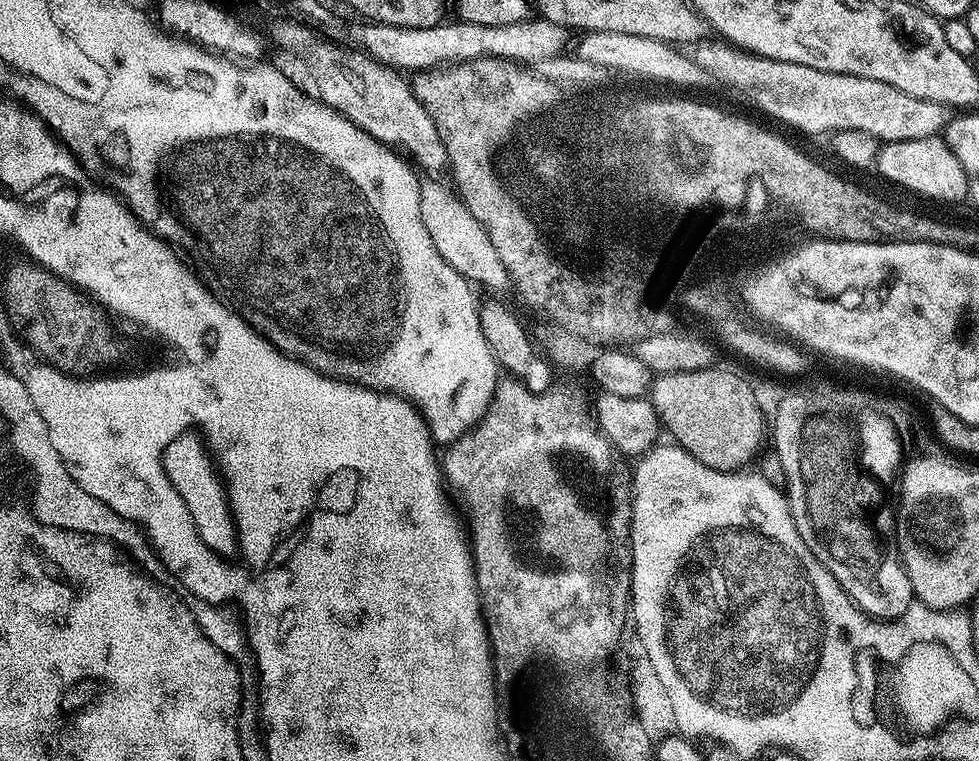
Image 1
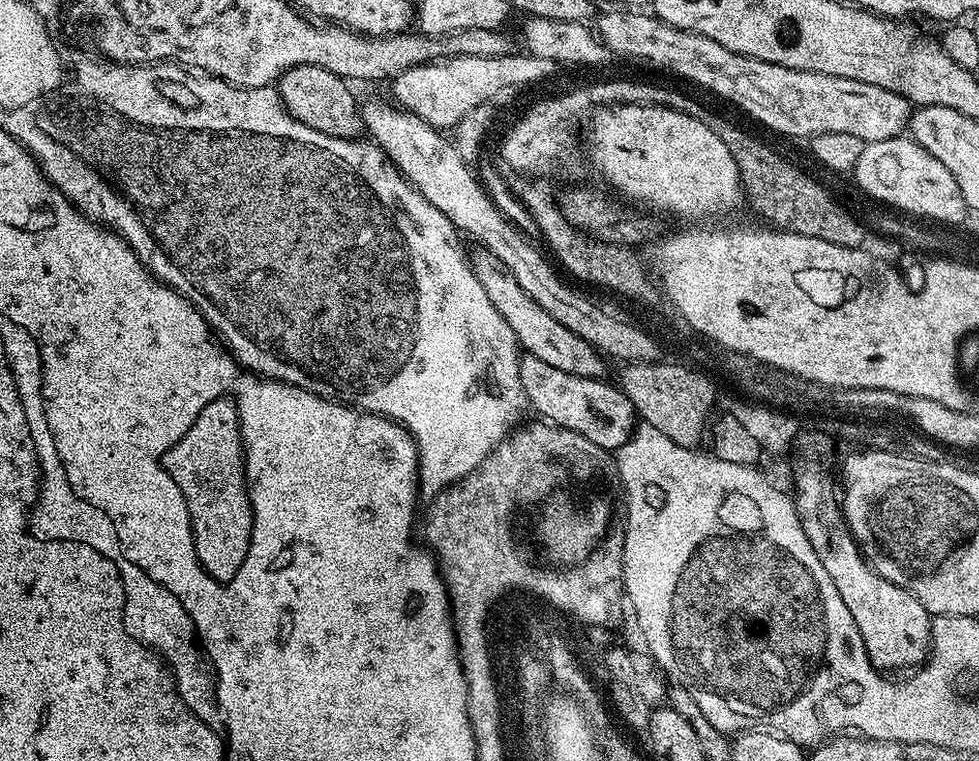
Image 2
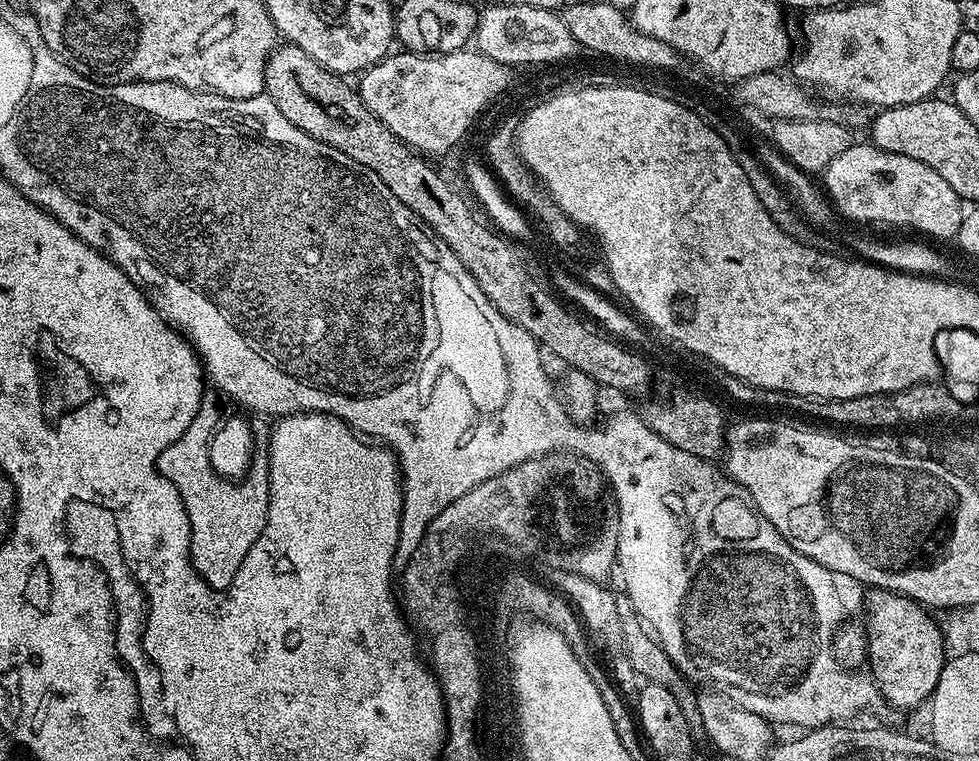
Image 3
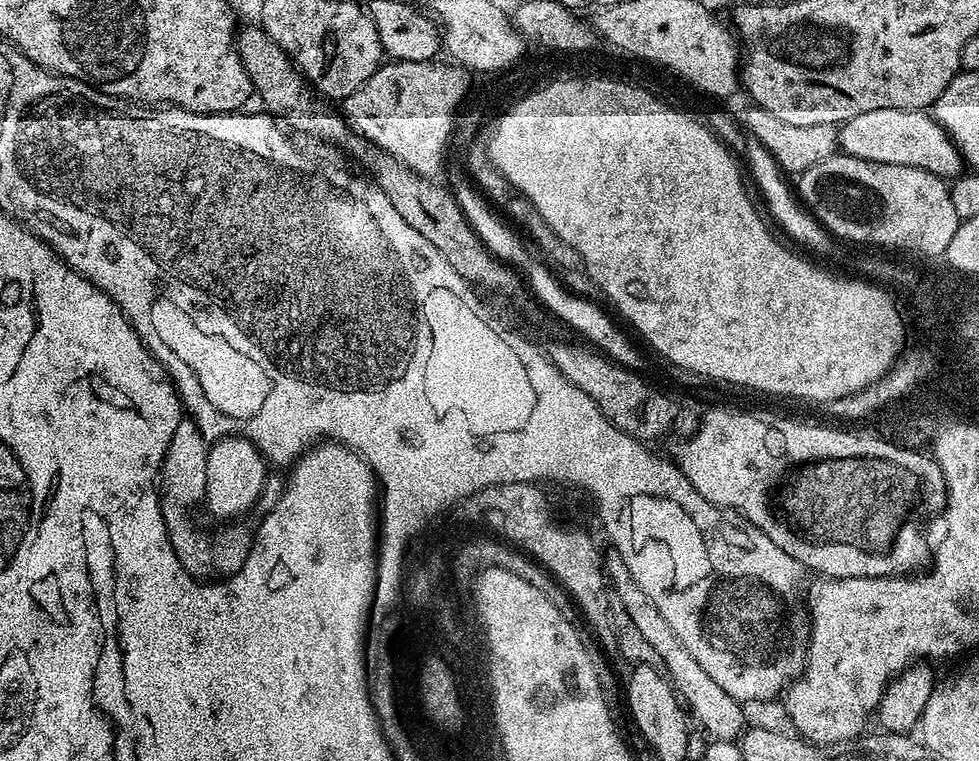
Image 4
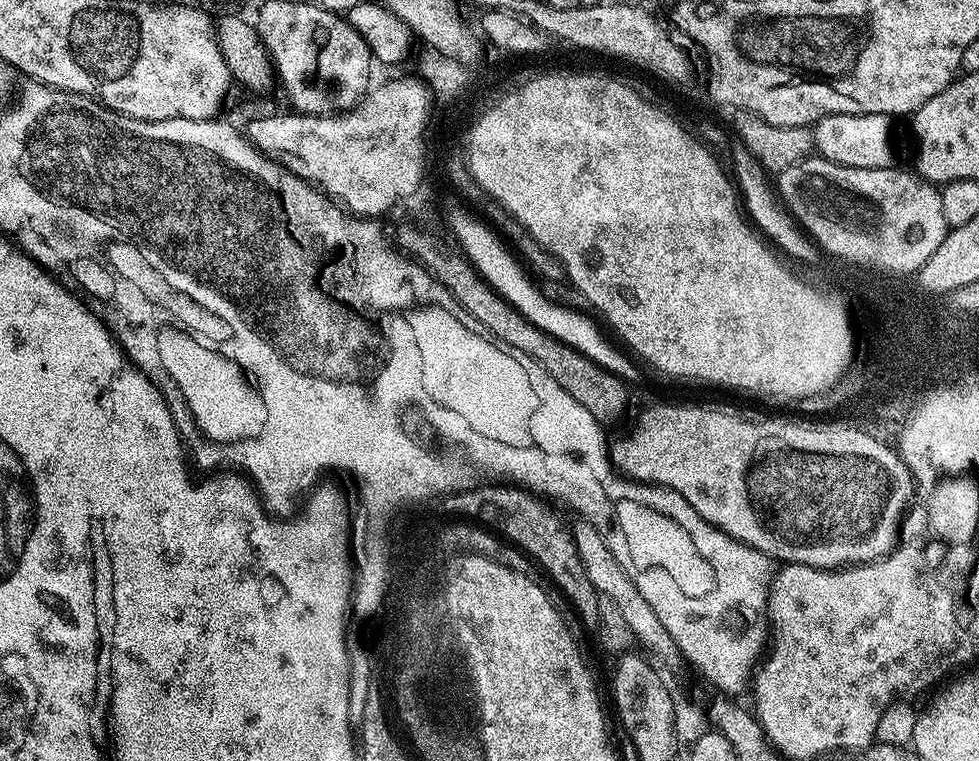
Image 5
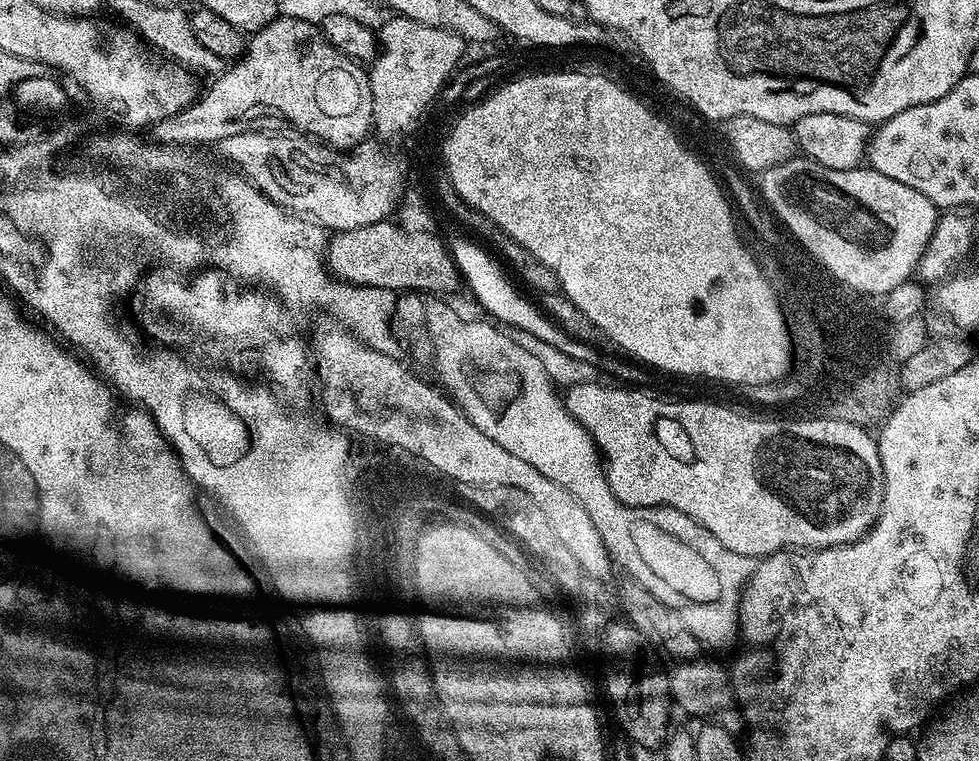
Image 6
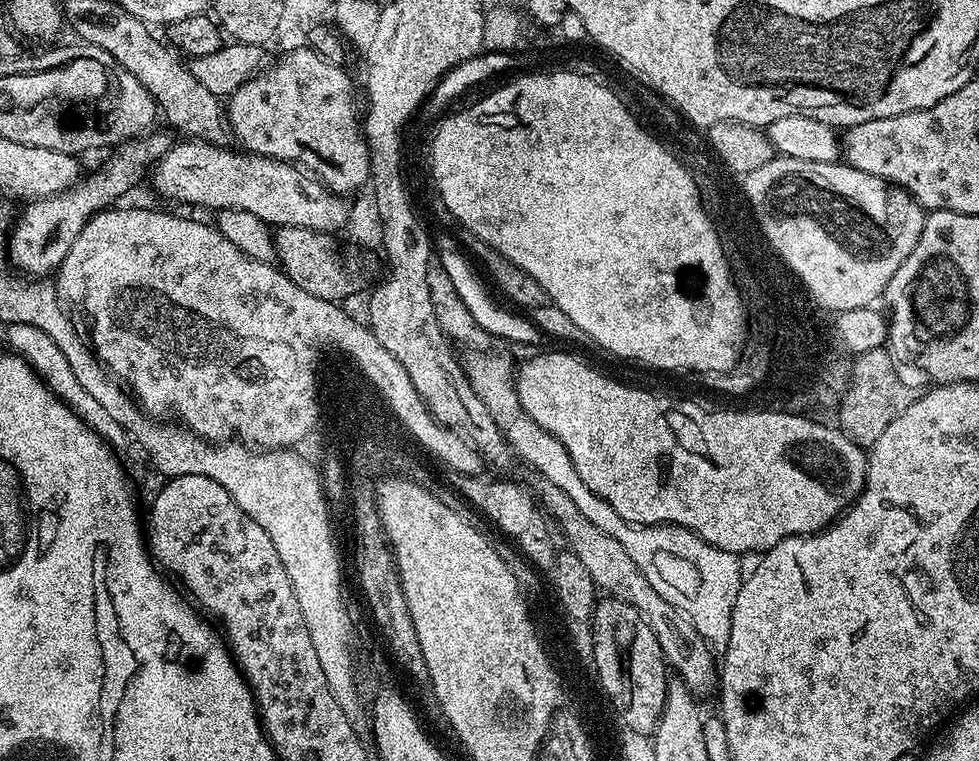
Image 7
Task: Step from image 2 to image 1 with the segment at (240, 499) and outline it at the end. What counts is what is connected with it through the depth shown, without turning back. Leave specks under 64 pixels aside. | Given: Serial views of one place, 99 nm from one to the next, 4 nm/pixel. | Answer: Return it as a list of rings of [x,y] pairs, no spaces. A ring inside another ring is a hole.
[[[189,430],[172,439],[164,451],[163,469],[178,494],[181,494],[191,518],[194,519],[195,529],[206,546],[225,558],[235,557],[239,551],[239,533],[235,515],[227,495],[225,486],[213,457],[207,450],[205,441]]]

